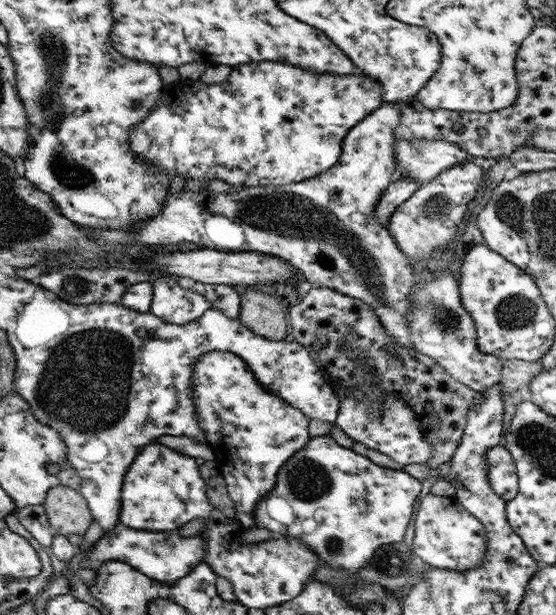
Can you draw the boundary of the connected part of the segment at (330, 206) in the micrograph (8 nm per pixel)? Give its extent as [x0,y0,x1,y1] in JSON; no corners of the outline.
[119,102,414,348]

